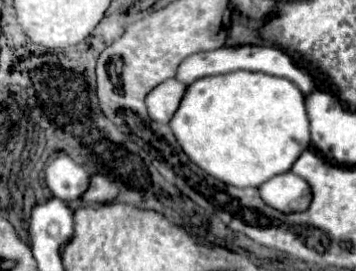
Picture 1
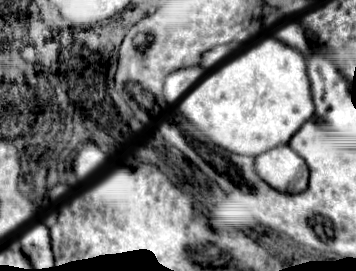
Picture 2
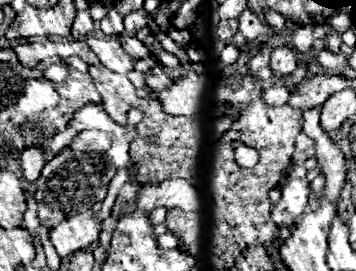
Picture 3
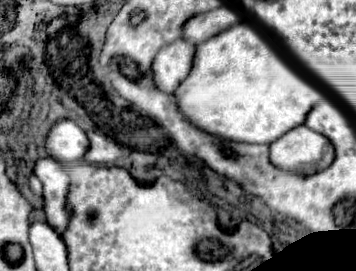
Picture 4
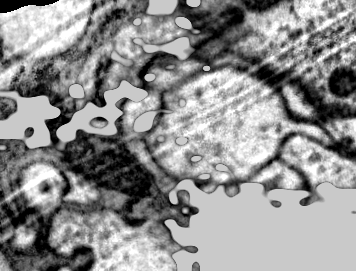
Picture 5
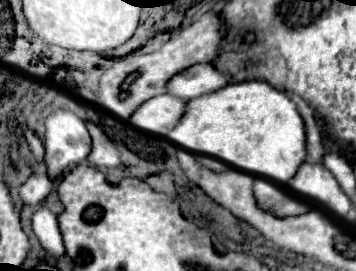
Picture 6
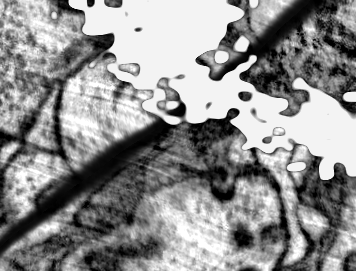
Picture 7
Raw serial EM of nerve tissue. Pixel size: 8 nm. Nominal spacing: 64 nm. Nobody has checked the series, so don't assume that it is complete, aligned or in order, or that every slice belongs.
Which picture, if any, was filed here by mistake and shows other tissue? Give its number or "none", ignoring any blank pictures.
3

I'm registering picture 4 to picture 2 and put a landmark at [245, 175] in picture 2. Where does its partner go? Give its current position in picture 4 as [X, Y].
[267, 161]

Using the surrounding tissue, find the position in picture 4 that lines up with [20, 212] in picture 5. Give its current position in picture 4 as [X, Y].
[34, 164]

